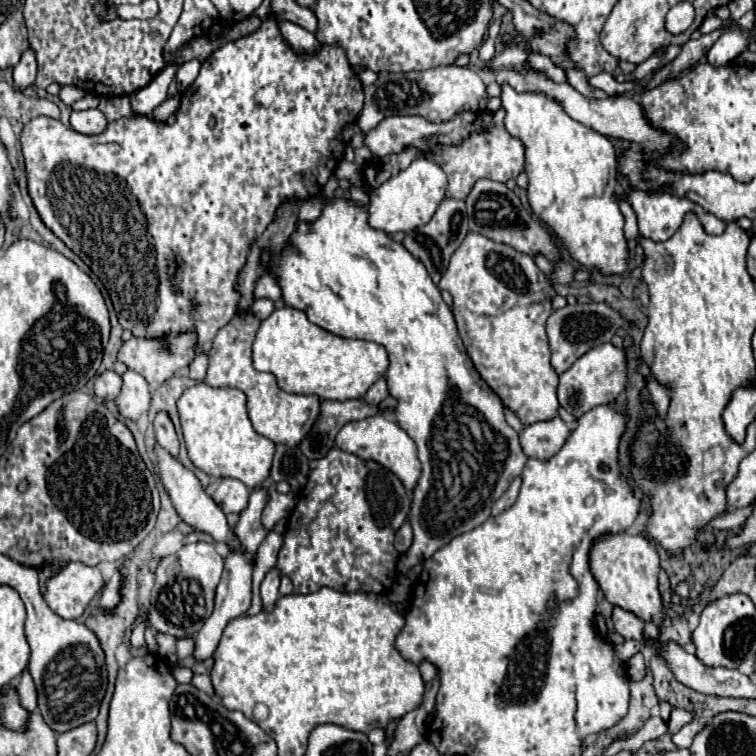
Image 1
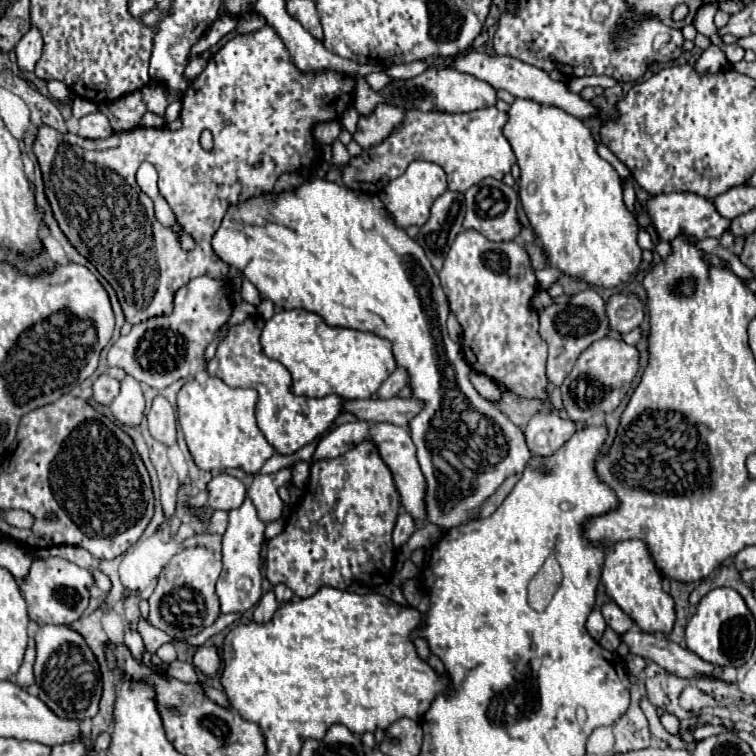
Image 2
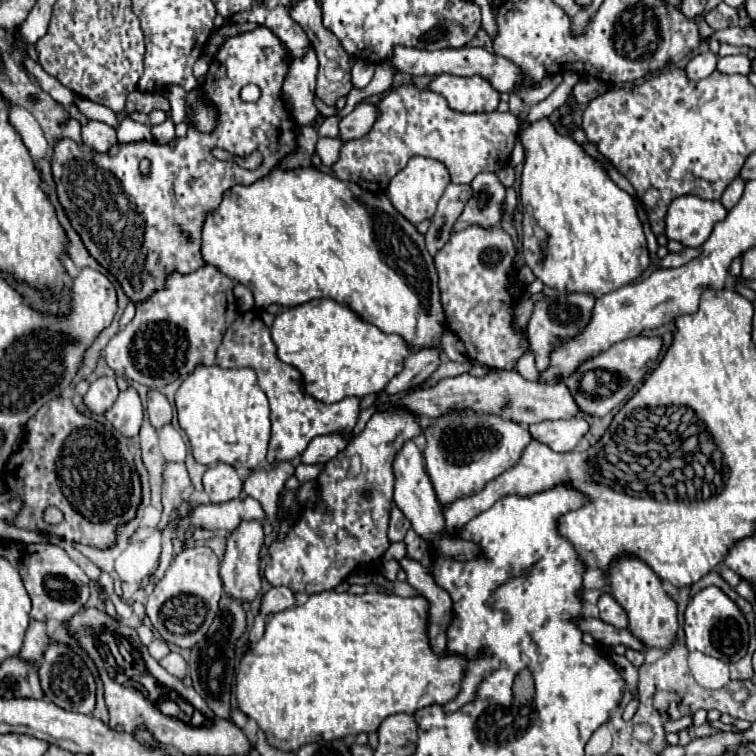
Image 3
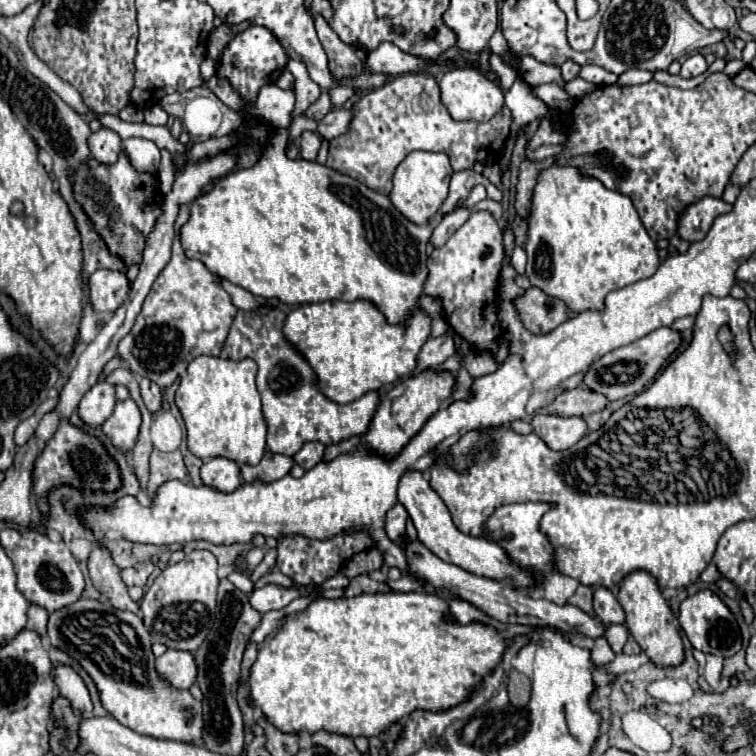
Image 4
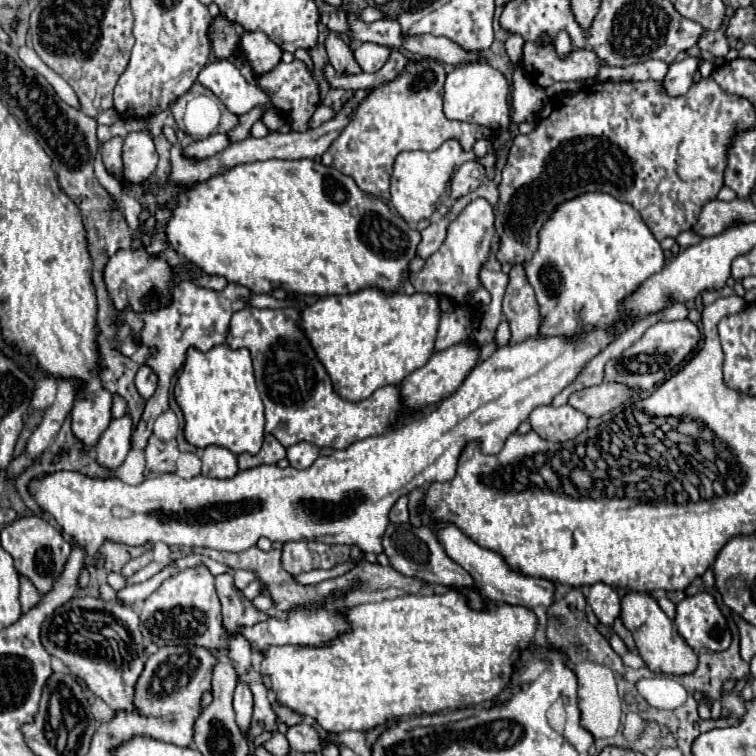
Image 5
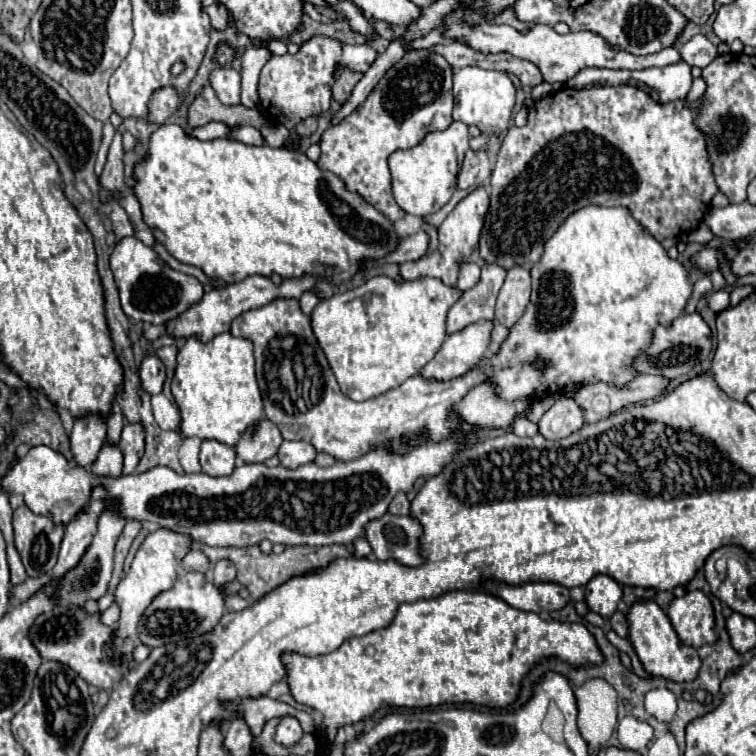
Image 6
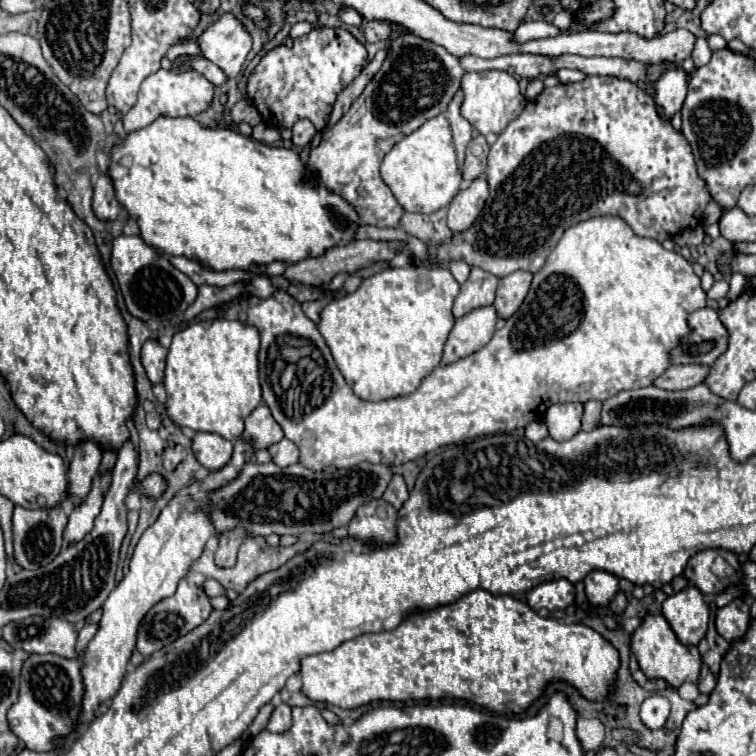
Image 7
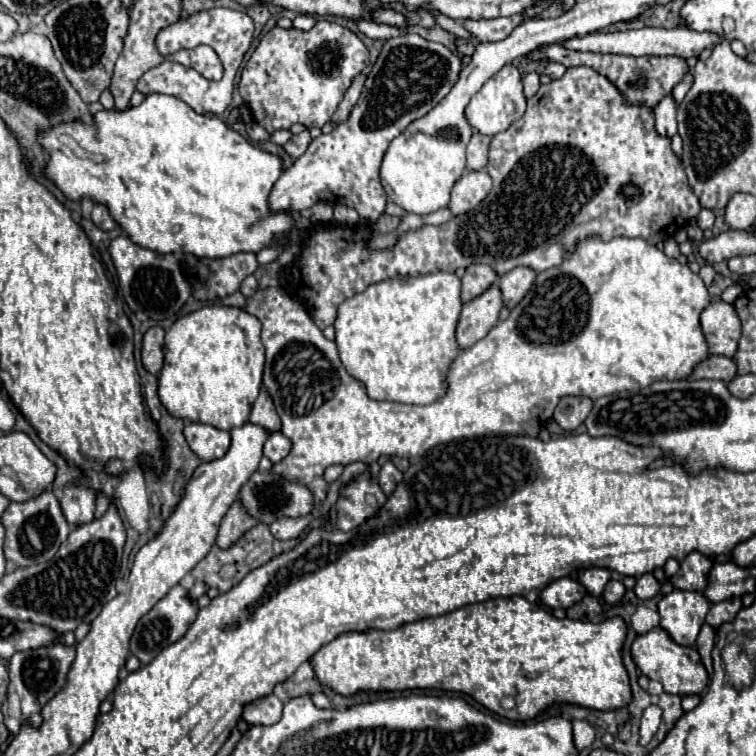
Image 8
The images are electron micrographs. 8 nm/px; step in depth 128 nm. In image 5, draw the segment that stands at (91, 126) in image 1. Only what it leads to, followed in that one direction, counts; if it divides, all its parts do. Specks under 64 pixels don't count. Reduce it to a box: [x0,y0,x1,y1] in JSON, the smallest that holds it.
[100,136,124,176]

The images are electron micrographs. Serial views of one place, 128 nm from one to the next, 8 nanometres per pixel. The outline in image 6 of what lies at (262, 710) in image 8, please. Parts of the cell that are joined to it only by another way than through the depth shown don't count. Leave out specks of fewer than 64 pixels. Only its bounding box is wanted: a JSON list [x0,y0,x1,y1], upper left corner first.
[276,718,302,746]

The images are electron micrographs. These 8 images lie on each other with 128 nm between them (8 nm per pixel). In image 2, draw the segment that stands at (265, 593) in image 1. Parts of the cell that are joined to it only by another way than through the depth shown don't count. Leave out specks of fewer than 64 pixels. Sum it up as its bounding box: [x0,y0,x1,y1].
[254,590,278,622]

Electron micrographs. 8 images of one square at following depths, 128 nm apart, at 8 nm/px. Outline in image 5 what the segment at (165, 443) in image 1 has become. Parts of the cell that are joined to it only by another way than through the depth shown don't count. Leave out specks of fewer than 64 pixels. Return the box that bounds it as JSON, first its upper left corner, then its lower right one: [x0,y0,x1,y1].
[136,366,158,400]

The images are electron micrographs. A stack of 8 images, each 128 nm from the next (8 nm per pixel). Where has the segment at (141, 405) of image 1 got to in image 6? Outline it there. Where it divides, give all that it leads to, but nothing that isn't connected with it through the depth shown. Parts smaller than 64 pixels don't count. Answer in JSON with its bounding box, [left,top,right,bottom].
[92,442,124,476]

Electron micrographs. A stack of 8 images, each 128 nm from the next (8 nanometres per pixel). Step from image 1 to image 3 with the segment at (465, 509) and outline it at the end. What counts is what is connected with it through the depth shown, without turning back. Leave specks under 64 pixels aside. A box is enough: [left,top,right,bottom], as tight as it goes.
[202,166,532,508]

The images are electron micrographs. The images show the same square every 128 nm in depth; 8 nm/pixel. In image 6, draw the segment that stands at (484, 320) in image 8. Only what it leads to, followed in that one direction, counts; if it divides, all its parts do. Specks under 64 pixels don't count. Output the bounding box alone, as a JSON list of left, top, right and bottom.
[420,322,492,380]

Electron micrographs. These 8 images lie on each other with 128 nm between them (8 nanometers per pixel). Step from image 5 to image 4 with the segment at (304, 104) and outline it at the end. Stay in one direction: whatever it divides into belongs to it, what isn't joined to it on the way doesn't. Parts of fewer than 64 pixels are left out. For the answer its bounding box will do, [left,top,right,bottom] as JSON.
[300,132,320,160]

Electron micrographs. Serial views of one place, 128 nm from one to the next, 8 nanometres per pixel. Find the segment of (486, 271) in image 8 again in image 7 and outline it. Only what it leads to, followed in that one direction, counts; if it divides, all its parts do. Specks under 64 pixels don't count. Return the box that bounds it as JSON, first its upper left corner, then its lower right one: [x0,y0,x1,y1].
[452,266,498,318]

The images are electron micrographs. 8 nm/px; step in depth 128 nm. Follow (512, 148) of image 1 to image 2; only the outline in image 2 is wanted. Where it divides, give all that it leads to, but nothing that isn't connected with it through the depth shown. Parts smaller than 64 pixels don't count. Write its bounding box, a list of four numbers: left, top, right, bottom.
[342,106,516,194]

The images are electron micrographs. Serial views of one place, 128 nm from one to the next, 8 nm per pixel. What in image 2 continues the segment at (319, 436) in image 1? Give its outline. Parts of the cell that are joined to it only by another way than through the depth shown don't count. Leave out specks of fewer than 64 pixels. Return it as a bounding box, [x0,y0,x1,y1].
[342,398,422,428]

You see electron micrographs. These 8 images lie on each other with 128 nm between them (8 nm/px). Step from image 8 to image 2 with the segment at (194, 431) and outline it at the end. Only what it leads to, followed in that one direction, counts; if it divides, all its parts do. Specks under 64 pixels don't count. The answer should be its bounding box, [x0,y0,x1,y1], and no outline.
[208,474,246,510]

